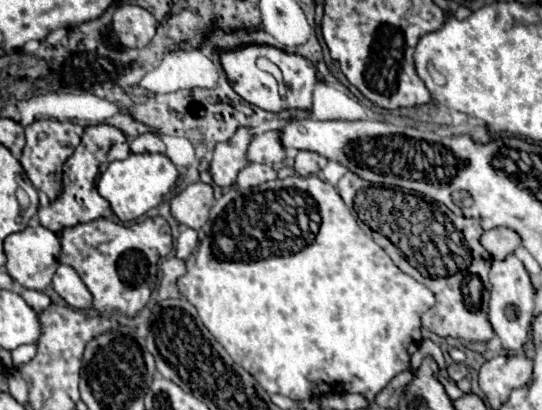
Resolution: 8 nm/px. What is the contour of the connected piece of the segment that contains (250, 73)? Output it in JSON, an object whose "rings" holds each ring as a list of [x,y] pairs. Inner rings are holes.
{"rings":[[[246,46],[240,50],[232,50],[232,52],[220,52],[220,60],[228,74],[230,86],[246,102],[250,102],[262,110],[268,110],[268,112],[282,112],[288,108],[298,108],[298,110],[312,108],[312,92],[314,92],[314,86],[320,80],[320,76],[318,76],[316,66],[310,60],[306,60],[298,54],[286,54],[284,50],[278,50],[272,46]],[[258,58],[268,58],[270,62],[274,62],[282,72],[282,80],[276,80],[272,74],[260,70],[256,66]]]}

